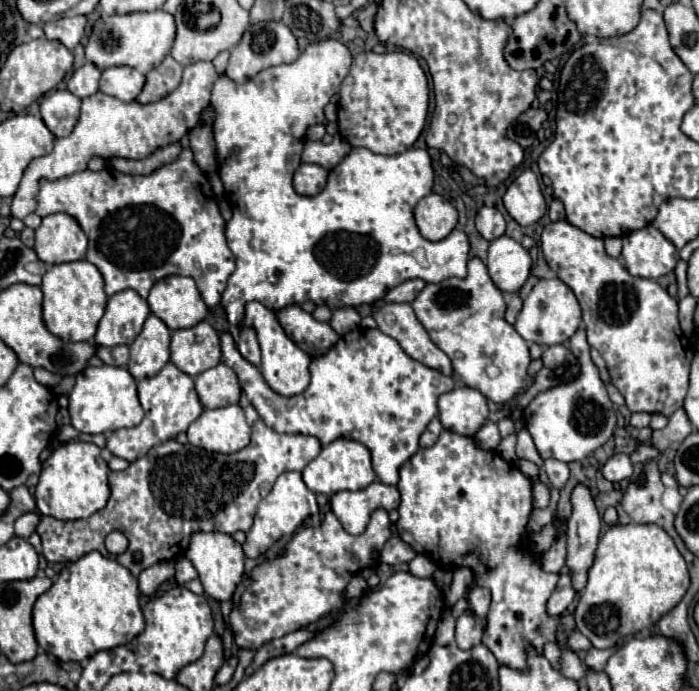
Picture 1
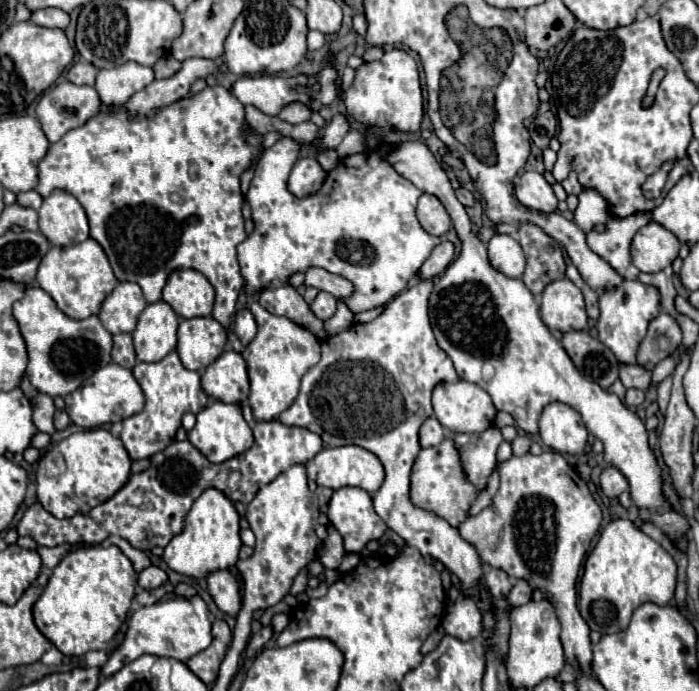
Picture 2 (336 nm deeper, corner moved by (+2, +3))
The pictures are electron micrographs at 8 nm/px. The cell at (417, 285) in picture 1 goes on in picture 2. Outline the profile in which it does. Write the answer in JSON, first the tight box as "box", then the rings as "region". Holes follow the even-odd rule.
{"box":[419,240,455,280],"region":[[[449,240],[441,242],[439,246],[435,246],[435,250],[431,252],[431,256],[429,256],[429,258],[425,260],[425,264],[421,266],[419,276],[425,278],[425,280],[431,280],[431,278],[443,274],[445,268],[451,264],[453,256],[455,256],[455,246],[453,246],[453,242],[449,242]]]}

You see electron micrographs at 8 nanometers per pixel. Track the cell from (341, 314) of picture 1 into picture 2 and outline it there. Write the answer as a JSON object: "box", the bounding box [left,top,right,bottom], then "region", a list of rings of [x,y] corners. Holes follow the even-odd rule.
{"box":[309,292,337,320],"region":[[[319,292],[317,298],[309,304],[309,308],[319,320],[329,320],[335,314],[335,310],[337,310],[337,298],[333,294]]]}

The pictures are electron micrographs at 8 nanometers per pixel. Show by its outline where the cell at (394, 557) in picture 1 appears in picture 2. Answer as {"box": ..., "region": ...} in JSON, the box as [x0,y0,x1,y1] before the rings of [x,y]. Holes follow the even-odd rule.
{"box":[459,452,601,674],"region":[[[559,452],[511,456],[499,464],[499,476],[501,486],[493,496],[493,502],[475,518],[467,518],[459,526],[459,532],[475,546],[485,564],[499,568],[513,578],[527,580],[533,590],[545,594],[555,606],[561,622],[561,642],[567,662],[591,674],[593,654],[589,626],[577,610],[575,582],[585,552],[599,532],[601,508],[593,500],[587,484],[583,484]]]}

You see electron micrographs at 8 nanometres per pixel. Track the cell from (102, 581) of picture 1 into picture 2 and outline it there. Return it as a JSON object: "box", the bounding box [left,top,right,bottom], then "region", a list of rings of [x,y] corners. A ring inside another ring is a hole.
{"box":[33,546,137,656],"region":[[[81,546],[55,566],[47,588],[33,606],[35,624],[65,656],[107,650],[127,620],[135,586],[137,572],[117,546]]]}

